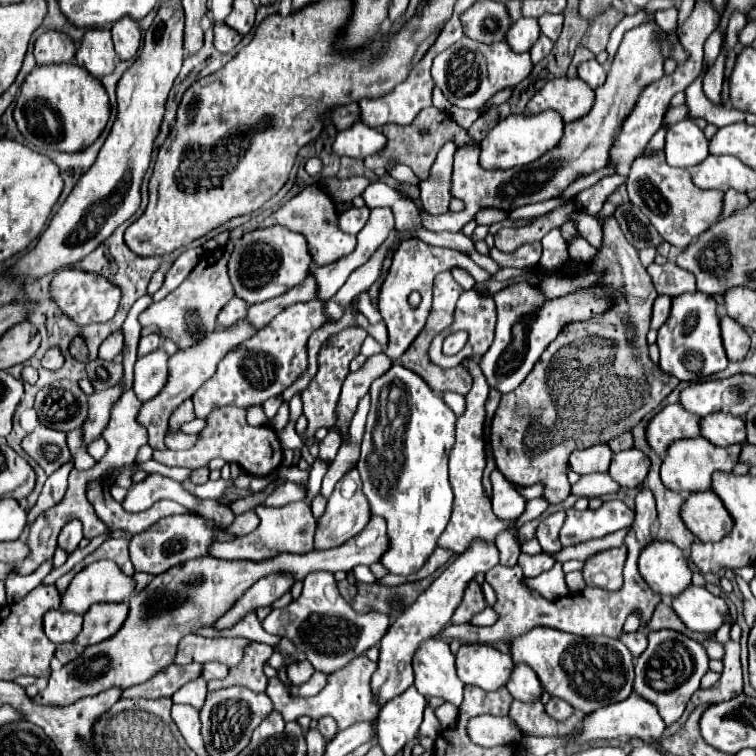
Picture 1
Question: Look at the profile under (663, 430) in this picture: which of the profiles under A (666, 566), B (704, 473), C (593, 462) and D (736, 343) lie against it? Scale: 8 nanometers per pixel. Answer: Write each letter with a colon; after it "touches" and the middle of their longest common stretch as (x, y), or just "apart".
A: apart
B: touches (679, 439)
C: apart
D: apart

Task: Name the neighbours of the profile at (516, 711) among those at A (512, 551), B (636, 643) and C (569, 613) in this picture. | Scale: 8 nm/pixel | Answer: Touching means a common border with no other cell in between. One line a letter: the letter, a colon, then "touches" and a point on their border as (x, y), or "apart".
A: apart
B: apart
C: apart

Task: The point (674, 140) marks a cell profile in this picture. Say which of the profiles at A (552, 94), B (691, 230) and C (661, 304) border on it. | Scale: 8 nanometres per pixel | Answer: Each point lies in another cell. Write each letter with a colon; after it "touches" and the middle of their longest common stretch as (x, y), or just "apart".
A: apart
B: touches (672, 165)
C: apart

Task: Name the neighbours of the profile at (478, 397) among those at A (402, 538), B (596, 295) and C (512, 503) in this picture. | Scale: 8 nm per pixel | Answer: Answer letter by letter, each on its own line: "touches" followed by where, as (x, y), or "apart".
A: touches (449, 482)
B: touches (483, 373)
C: touches (495, 513)

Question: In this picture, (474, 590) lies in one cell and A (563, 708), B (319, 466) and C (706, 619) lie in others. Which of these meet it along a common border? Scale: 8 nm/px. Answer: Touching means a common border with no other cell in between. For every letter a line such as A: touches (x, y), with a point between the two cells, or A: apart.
A: apart
B: apart
C: apart

